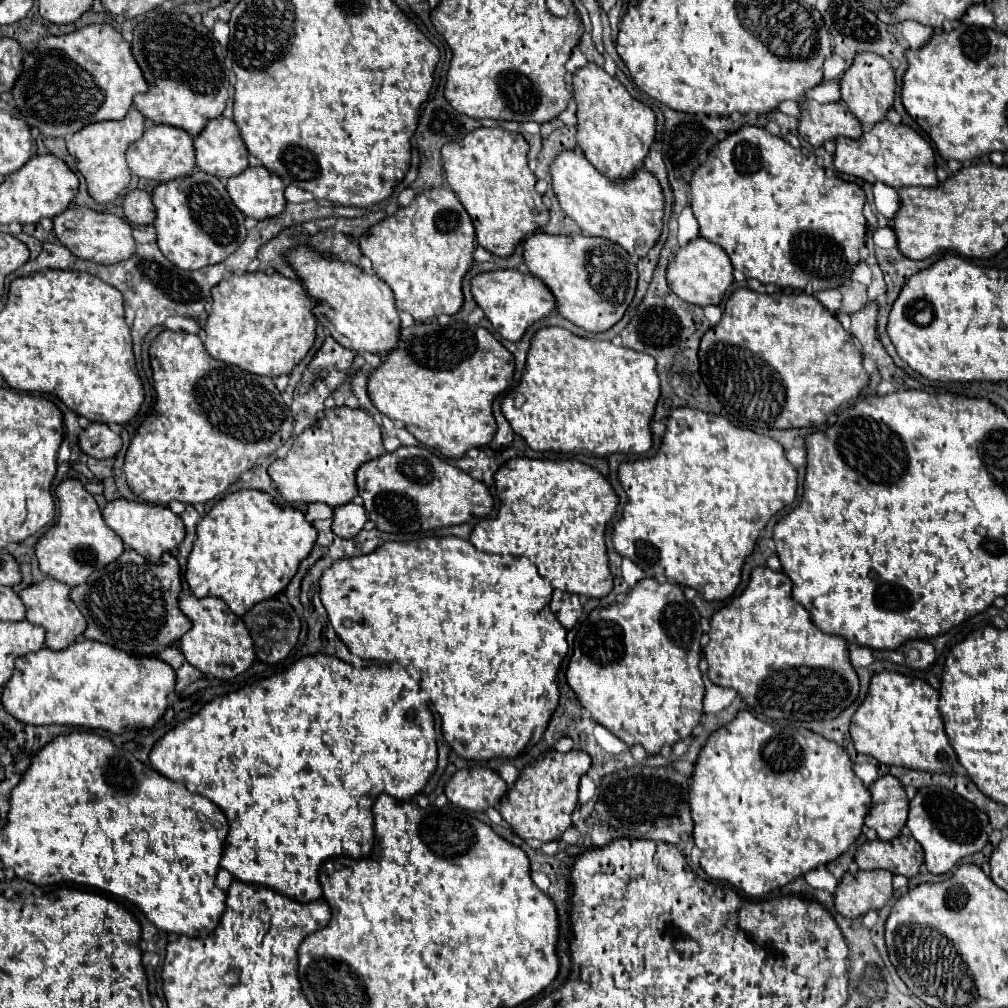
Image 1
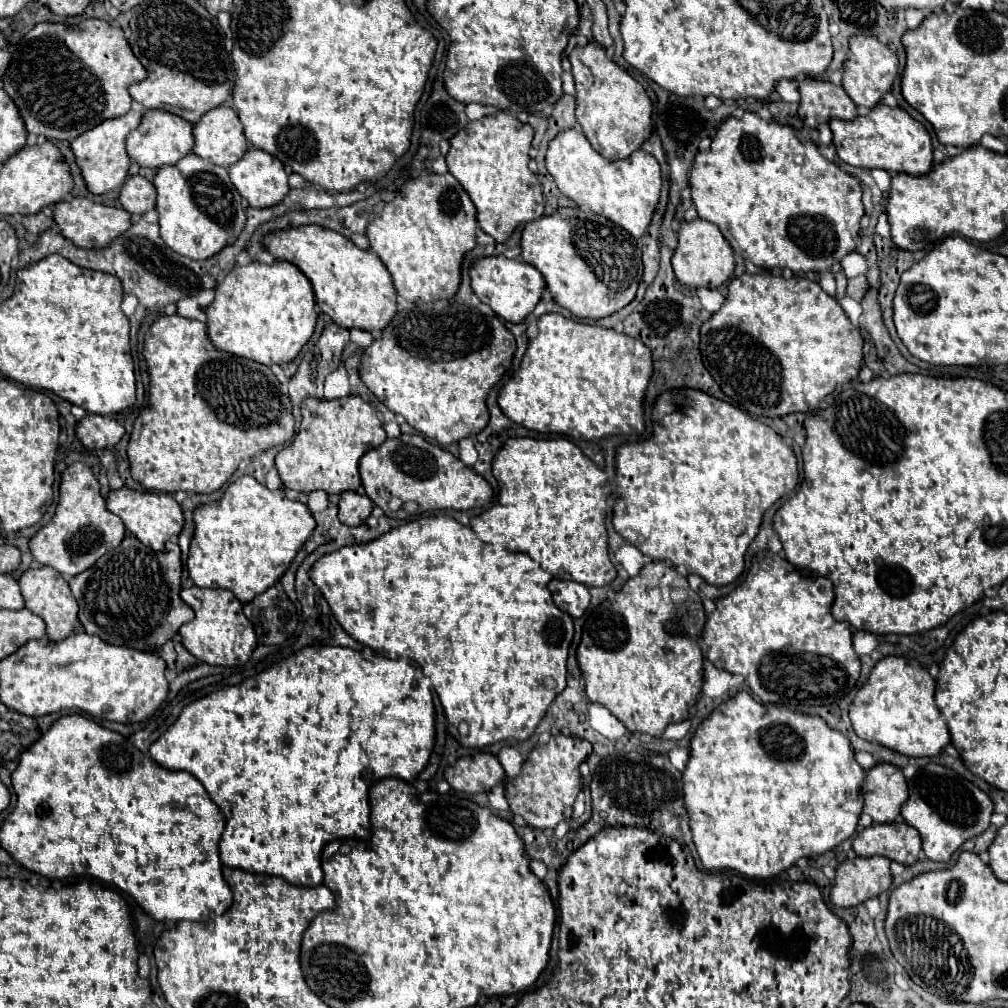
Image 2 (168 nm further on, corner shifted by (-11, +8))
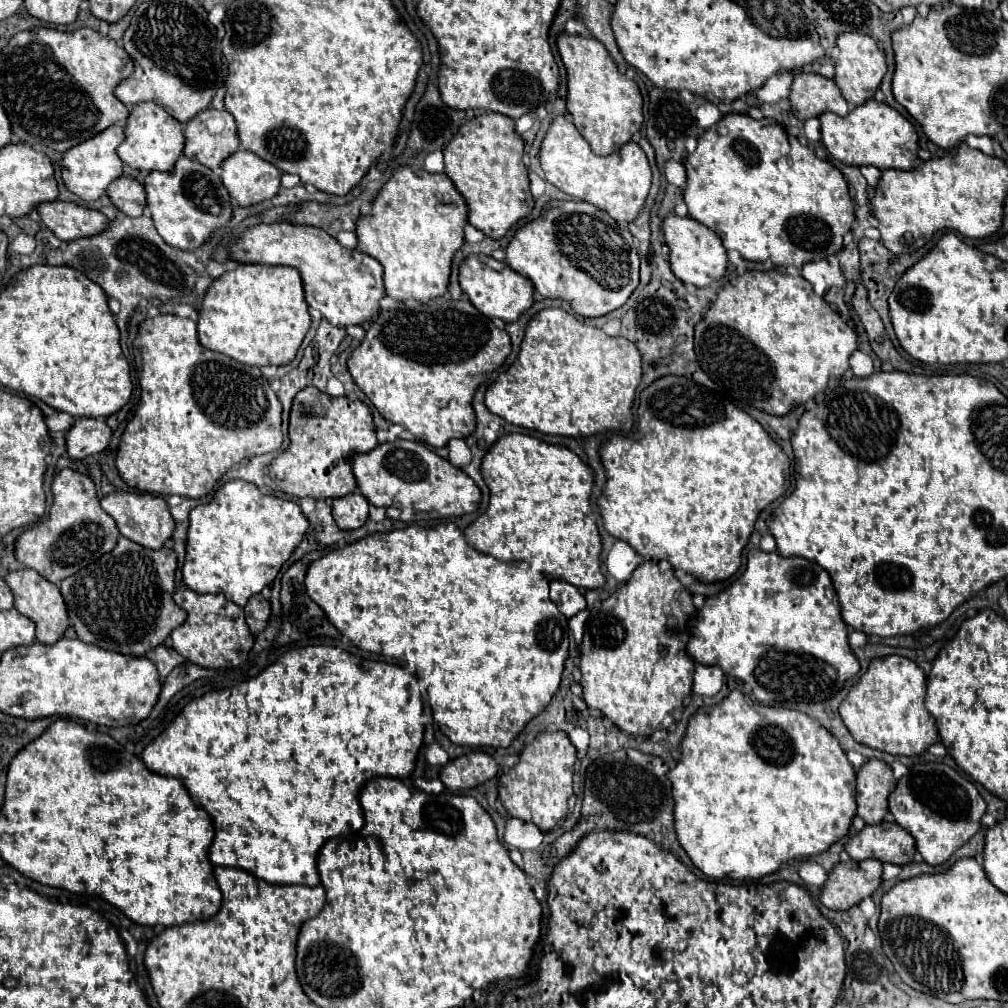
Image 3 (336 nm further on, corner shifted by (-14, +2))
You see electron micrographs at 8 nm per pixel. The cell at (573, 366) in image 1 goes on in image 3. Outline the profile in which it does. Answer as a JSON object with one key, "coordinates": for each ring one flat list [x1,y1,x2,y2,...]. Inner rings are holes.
{"coordinates":[[545,308,533,316,525,328,525,340,517,362,487,388,485,406,509,424,537,430,551,436,585,438,605,430,629,434,633,428,631,406,641,382,641,354,627,338,607,336,601,328,579,322,561,308]]}

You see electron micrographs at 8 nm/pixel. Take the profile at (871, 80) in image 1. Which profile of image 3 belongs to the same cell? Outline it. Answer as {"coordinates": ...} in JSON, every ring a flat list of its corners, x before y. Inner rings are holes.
{"coordinates":[[855,32,841,34,837,38,837,46,839,46,841,54,839,54,839,60,835,62,835,82,837,82,843,98,851,106,861,106,875,96,877,88,881,86,883,76,887,74,885,52,877,46,877,42,871,36,855,34]]}

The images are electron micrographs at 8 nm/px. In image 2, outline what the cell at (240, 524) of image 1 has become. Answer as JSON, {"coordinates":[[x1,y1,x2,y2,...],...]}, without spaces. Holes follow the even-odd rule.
{"coordinates":[[240,476,220,500,194,510,194,526,186,560,192,582,200,588,232,590,240,602,248,602,280,580,316,522,302,502,288,500,280,490,268,490,252,476]]}

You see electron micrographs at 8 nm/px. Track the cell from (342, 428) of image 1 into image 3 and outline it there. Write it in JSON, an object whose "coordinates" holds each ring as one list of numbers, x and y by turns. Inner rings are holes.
{"coordinates":[[307,386,295,396,289,418,289,438,289,448,273,458,269,474,275,486,293,498,309,496,325,500,355,492,357,482,347,458,361,452,371,452,379,446,373,416,363,402,347,400,345,396,331,398,317,392,315,386]]}

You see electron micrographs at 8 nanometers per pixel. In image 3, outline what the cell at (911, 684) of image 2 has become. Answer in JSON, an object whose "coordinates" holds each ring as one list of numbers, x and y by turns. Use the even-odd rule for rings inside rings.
{"coordinates":[[903,656,877,658,869,664,869,670,859,678,859,682,849,690,847,698,839,706,839,714,859,744,877,748,881,752,889,752,893,756,921,756,923,752,927,752,929,746,939,742,935,718,925,708,925,692,927,692,927,676,915,662]]}

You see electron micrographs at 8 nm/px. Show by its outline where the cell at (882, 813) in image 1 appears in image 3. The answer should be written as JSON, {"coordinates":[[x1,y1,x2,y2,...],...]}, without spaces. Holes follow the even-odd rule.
{"coordinates":[[869,760,857,772,857,816,867,824,879,824,887,810,887,798,895,788,895,776,891,766,881,760]]}

